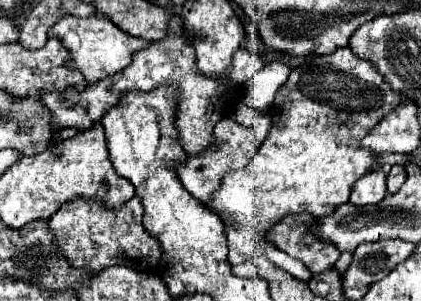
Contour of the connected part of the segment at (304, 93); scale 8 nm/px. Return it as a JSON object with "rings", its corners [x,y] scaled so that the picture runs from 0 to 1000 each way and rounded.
{"rings":[[[805,156],[781,183],[758,183],[758,189],[743,189],[739,203],[724,203],[724,216],[701,223],[691,236],[686,262],[701,276],[672,282],[653,316],[644,362],[658,362],[658,369],[644,375],[648,422],[639,455],[629,462],[615,508],[582,561],[549,568],[530,588],[525,628],[511,641],[496,694],[506,701],[515,694],[553,728],[553,754],[539,754],[549,880],[568,880],[587,860],[625,847],[639,867],[658,874],[658,887],[701,914],[705,927],[734,934],[739,900],[710,860],[696,860],[682,841],[653,827],[653,814],[644,821],[644,807],[634,801],[634,767],[677,714],[739,708],[748,721],[767,721],[767,714],[786,714],[796,688],[824,674],[843,601],[862,588],[872,568],[895,555],[891,502],[872,502],[867,488],[857,488],[857,455],[872,449],[872,435],[891,422],[891,409],[910,402],[910,389],[919,389],[957,336],[957,316],[938,309],[924,289],[924,276],[914,282],[910,249],[900,249],[900,236],[891,236],[891,223],[872,196],[848,189],[834,169],[834,156]]]}

